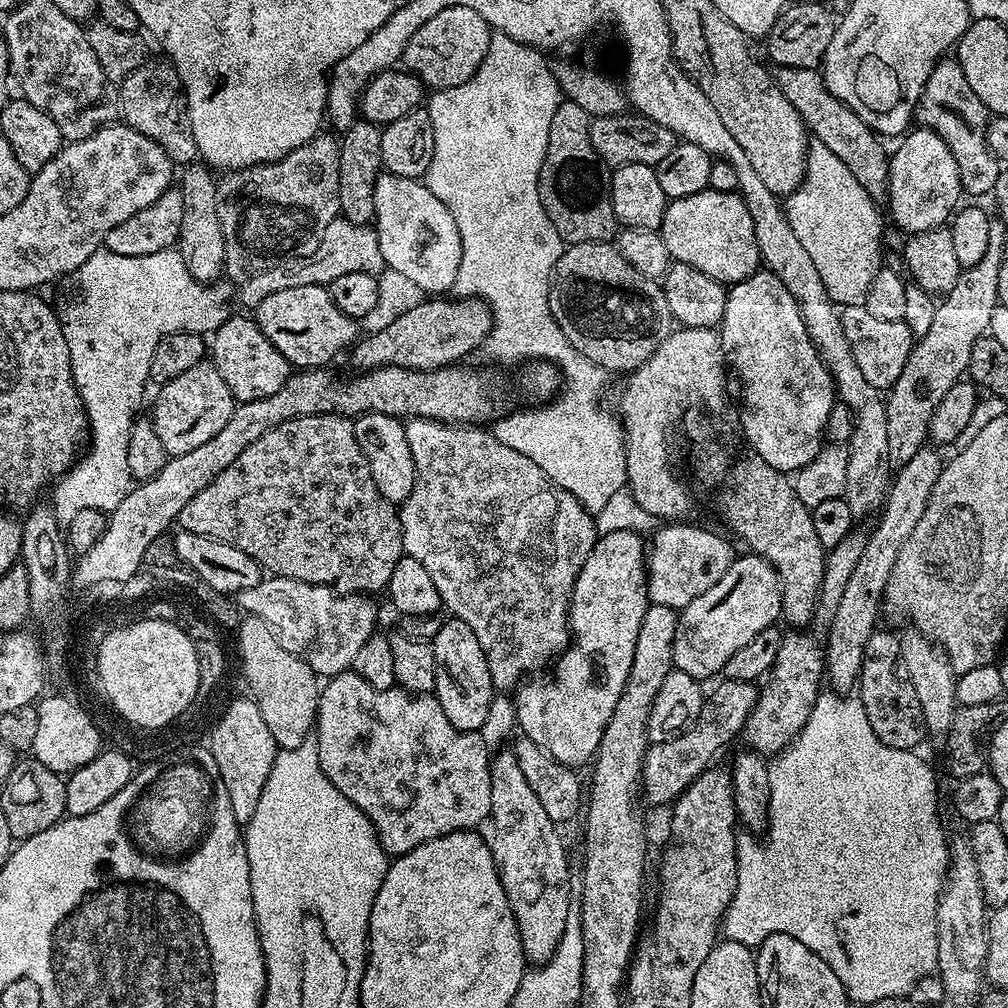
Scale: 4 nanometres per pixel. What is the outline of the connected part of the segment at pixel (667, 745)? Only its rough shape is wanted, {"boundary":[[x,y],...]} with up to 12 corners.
{"boundary":[[721,679],[694,724],[644,756],[644,798],[669,805],[743,731],[751,680]]}

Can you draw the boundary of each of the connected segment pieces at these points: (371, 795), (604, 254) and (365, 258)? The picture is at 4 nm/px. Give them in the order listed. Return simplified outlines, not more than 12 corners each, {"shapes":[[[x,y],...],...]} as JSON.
{"shapes":[[[321,687],[316,763],[389,857],[491,817],[434,694]],[[615,243],[565,247],[550,314],[609,374],[674,330],[663,287]],[[337,218],[314,254],[239,285],[255,310],[290,286],[385,268],[375,227]]]}

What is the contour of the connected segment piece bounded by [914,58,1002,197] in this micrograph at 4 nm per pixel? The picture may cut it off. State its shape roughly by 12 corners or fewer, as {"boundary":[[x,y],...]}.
{"boundary":[[956,58],[936,63],[914,120],[958,162],[960,186],[988,196],[1002,164],[990,113]]}

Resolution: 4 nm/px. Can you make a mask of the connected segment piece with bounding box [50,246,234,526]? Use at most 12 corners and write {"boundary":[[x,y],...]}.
{"boundary":[[102,246],[58,315],[90,443],[54,484],[64,526],[132,491],[130,426],[158,342],[215,332],[233,281],[175,247]]}

